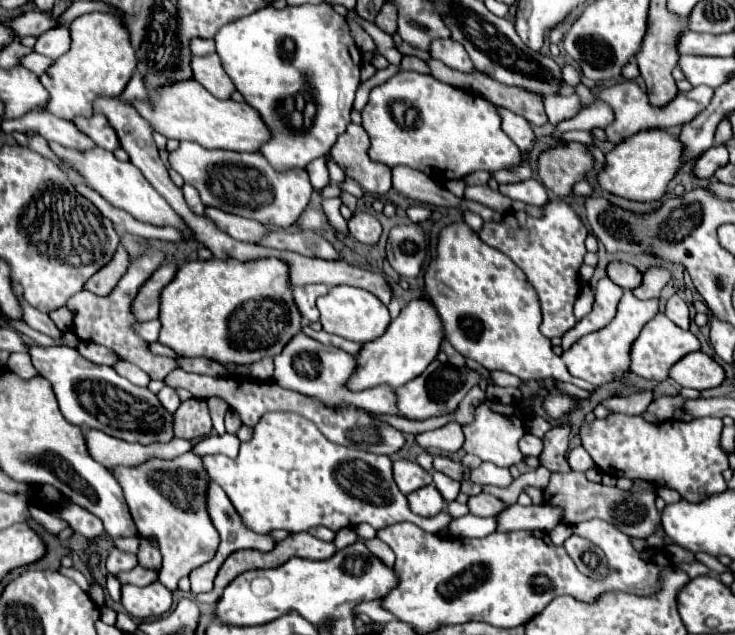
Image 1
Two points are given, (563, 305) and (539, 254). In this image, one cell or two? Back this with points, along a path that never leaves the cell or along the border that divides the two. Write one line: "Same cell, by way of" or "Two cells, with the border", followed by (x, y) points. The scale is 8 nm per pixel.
Same cell, by way of (560, 293), (541, 266)

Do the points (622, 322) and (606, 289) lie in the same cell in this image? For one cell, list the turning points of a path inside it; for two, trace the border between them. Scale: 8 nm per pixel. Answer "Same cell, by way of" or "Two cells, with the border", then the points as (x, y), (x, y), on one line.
Two cells, with the border (564, 351), (570, 349), (573, 343), (576, 343), (581, 337), (600, 331), (611, 323), (616, 315), (616, 308), (623, 296), (624, 290)

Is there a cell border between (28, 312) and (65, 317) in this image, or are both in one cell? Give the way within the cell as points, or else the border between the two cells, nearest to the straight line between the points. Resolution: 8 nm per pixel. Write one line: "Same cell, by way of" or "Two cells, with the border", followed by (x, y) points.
Two cells, with the border (49, 314), (49, 317), (57, 324), (58, 330), (64, 332)

